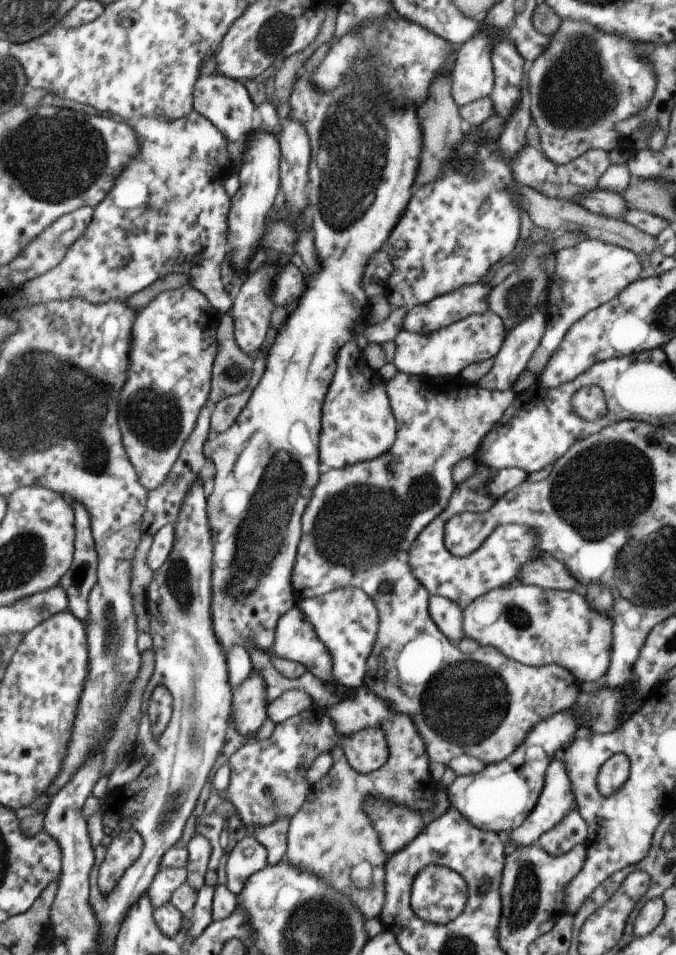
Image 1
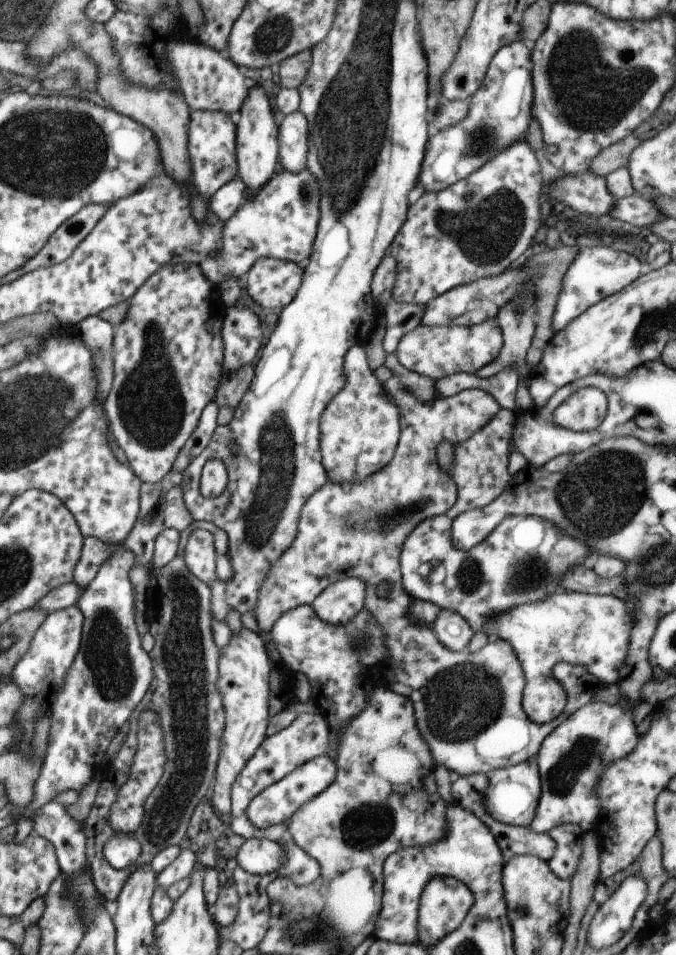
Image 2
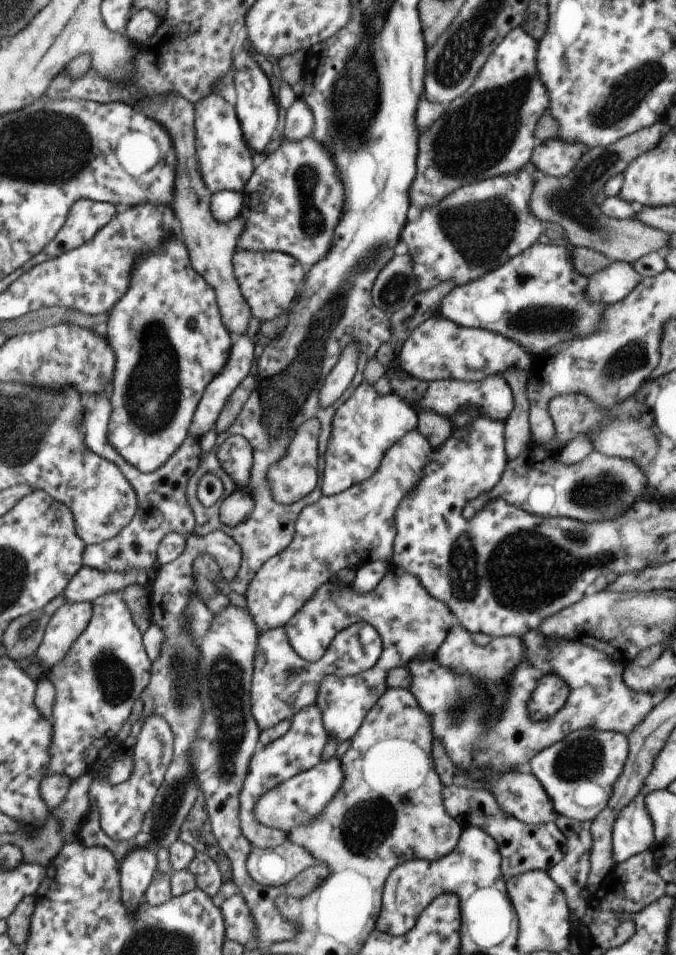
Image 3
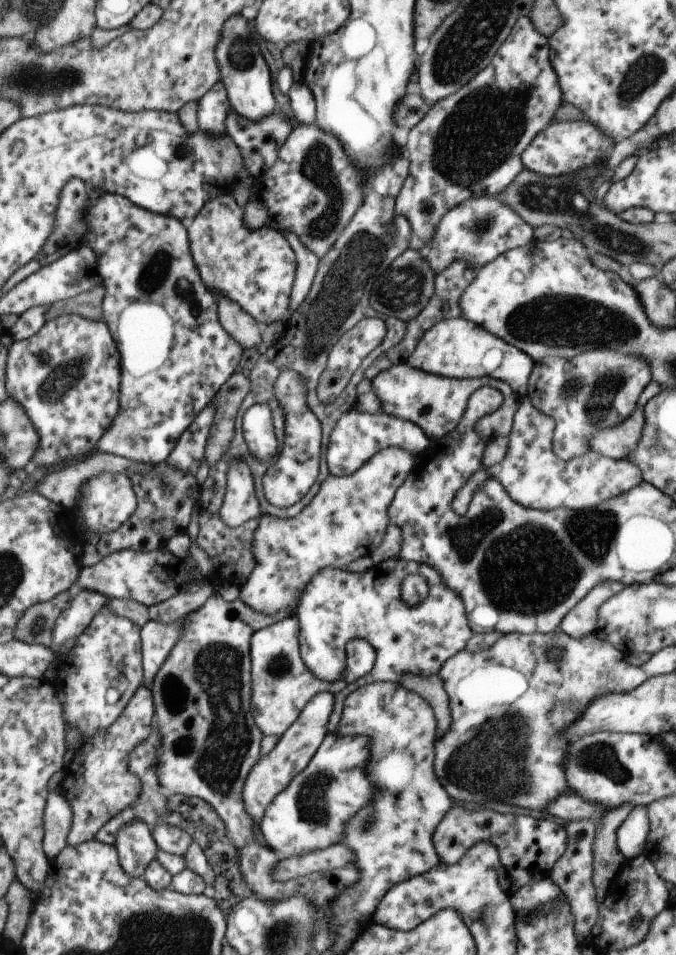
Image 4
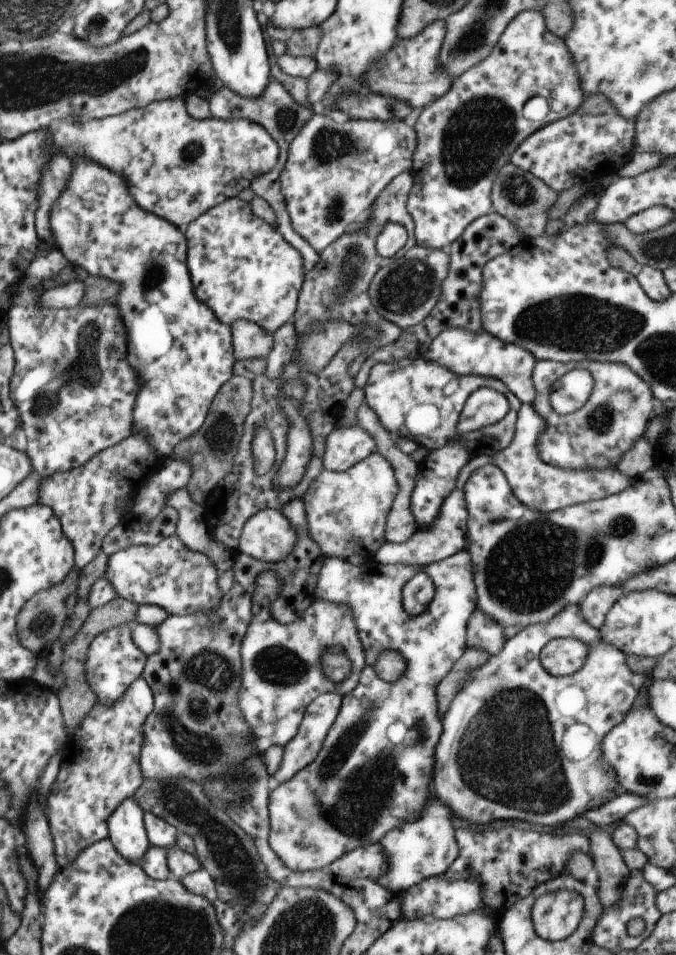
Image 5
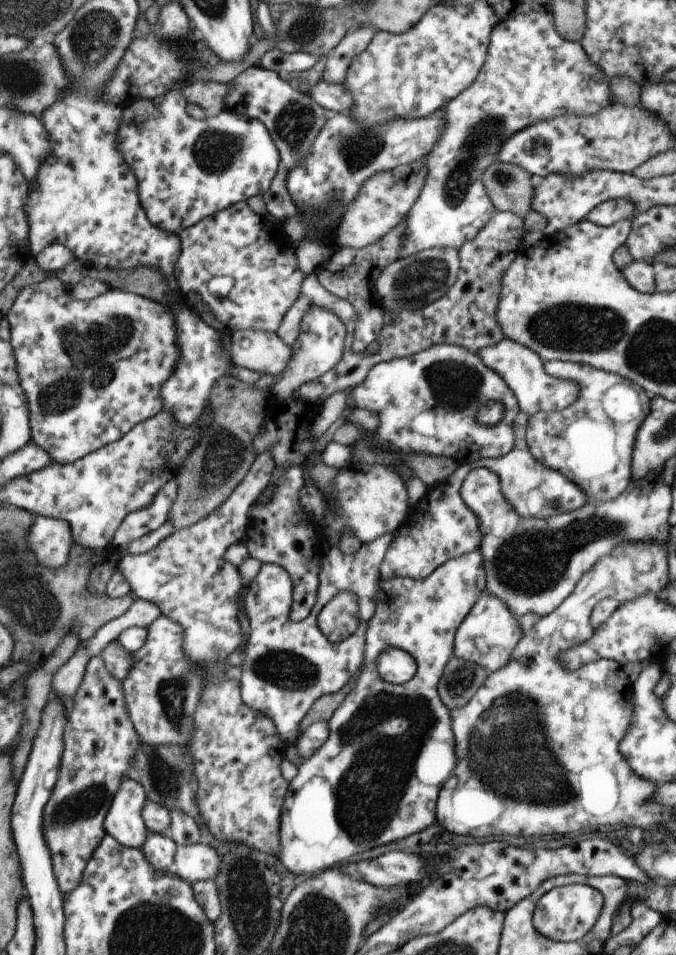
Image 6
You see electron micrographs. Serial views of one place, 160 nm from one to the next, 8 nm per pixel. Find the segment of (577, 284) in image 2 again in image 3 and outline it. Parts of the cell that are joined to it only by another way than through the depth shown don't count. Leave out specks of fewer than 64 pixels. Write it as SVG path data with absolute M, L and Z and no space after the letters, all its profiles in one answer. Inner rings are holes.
M610 261L608 267L589 276L586 297L608 305L625 298L641 279L631 264Z

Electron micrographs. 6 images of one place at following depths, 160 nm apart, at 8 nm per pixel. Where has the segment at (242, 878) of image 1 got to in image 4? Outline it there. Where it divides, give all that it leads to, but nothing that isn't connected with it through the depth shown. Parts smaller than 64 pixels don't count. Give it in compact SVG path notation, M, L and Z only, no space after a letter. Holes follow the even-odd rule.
M335 843L326 849L305 853L298 857L279 859L274 868L274 879L283 882L293 877L314 872L343 868L354 862L354 854L345 843Z

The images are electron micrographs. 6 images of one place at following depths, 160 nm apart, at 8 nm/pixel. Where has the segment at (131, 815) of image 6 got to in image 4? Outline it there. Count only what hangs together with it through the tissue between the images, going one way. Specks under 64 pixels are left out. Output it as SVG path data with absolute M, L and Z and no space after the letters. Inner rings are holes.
M139 819L122 824L114 834L119 866L131 878L143 878L145 867L154 859L158 848L148 826Z

